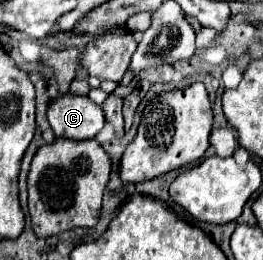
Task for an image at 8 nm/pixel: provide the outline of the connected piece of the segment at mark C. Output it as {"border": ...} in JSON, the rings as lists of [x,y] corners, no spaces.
{"border":[[[61,95],[47,109],[47,121],[55,133],[55,139],[85,141],[93,139],[105,125],[101,107],[89,101],[89,97]]]}

